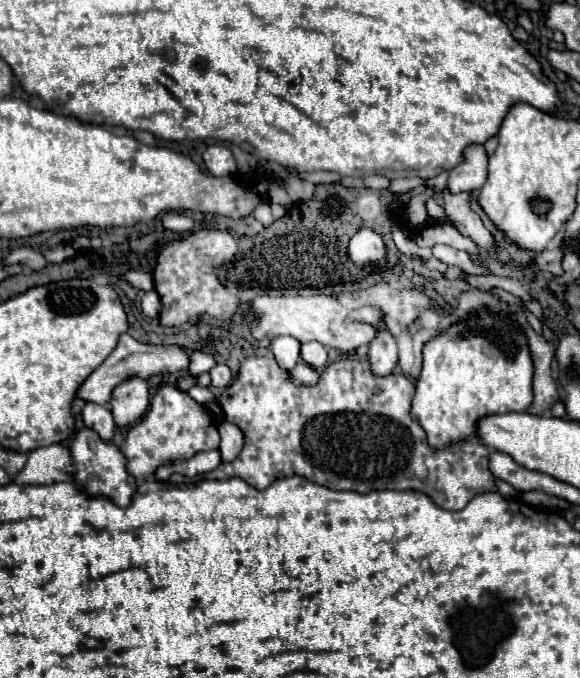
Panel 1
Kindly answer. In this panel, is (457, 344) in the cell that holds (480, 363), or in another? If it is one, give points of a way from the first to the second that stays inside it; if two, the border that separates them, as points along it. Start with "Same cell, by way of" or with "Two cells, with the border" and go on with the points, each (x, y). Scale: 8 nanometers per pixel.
Same cell, by way of (470, 354)

